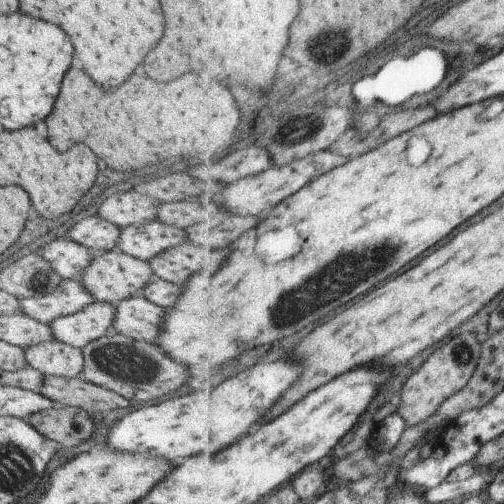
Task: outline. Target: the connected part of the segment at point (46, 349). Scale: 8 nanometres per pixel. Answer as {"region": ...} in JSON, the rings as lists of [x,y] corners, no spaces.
{"region":[[[52,340],[25,348],[30,368],[47,375],[74,378],[84,370],[83,352],[78,347]]]}

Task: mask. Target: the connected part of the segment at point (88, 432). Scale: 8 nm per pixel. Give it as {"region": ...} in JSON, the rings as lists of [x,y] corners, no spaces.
{"region":[[[57,406],[28,418],[40,434],[63,446],[76,446],[94,434],[94,418],[78,407]]]}

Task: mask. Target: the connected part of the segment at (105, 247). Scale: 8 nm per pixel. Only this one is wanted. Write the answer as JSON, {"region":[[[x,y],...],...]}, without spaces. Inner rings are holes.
{"region":[[[94,213],[90,218],[80,218],[66,238],[87,246],[95,254],[104,254],[118,248],[120,235],[119,227]]]}

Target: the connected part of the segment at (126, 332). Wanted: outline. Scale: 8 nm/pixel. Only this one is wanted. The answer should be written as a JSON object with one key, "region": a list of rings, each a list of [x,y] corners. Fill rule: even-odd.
{"region":[[[140,295],[121,300],[116,308],[113,333],[144,342],[154,342],[160,336],[162,322],[166,316],[164,308],[158,308]]]}

